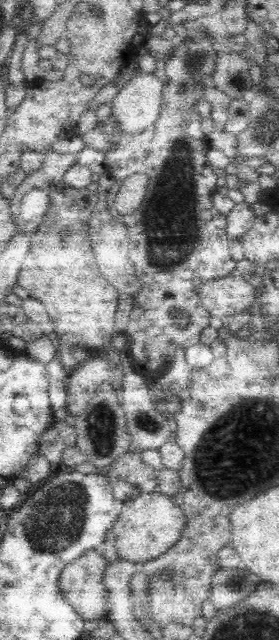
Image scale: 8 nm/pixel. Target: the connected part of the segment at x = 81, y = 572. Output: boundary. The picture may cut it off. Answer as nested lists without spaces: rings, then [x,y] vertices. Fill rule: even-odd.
[[[102,550],[87,551],[71,564],[68,564],[59,577],[58,586],[63,598],[85,620],[98,619],[104,621],[107,619],[107,590],[103,585],[103,575],[105,575],[105,569],[109,563],[102,554]]]

